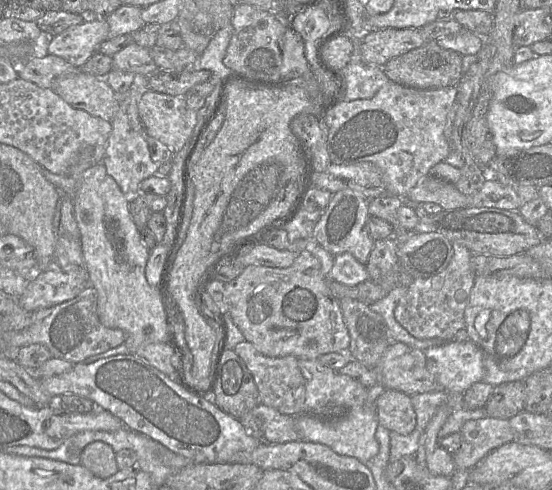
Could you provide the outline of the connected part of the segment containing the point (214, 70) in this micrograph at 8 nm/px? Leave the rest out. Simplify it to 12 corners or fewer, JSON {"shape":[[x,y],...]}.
{"shape":[[221,28],[193,64],[208,70],[214,86],[232,71],[223,58],[232,33]]}

